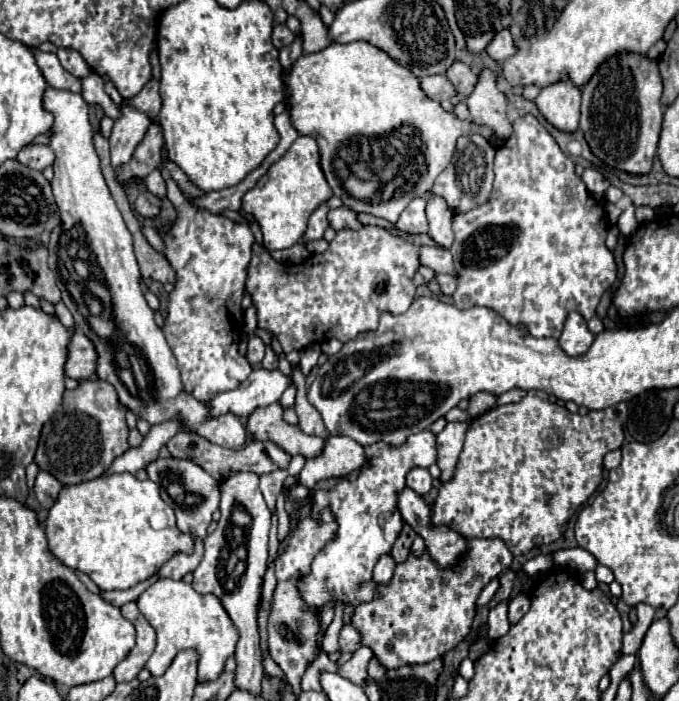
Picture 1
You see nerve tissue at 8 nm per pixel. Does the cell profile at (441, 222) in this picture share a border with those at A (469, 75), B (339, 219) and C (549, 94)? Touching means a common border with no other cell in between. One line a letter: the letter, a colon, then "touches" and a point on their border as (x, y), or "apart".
A: apart
B: apart
C: apart

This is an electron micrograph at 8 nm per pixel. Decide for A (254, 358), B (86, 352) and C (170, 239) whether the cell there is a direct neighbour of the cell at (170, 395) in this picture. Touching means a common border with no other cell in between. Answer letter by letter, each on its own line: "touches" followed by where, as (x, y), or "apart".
A: apart
B: touches (94, 346)
C: touches (179, 370)

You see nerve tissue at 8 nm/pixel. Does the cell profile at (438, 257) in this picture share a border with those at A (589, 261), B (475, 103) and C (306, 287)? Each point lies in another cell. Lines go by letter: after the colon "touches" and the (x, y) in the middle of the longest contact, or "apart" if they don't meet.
A: touches (454, 263)
B: apart
C: touches (419, 256)

